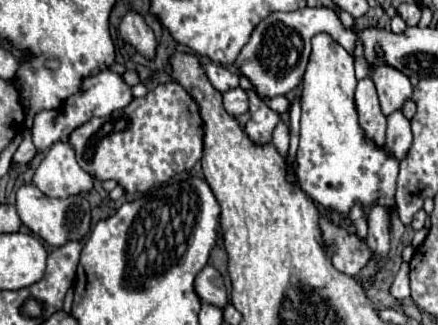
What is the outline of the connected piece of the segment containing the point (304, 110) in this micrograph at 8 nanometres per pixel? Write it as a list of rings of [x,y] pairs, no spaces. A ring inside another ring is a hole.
[[[329,34],[313,36],[313,50],[303,76],[301,90],[301,132],[297,150],[297,178],[305,194],[315,202],[347,216],[349,208],[361,200],[365,210],[373,202],[395,206],[395,180],[399,160],[389,158],[383,148],[367,142],[357,122],[353,92],[357,86],[353,56]]]

